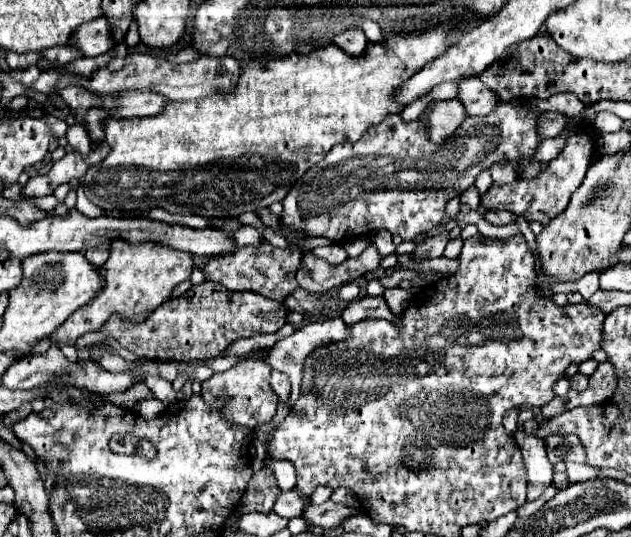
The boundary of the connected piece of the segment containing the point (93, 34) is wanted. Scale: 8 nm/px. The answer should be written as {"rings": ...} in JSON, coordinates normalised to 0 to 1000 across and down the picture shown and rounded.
{"rings":[[[151,35],[147,43],[135,43],[116,58],[116,88],[125,91],[135,106],[154,106],[182,88],[176,69],[176,50],[170,35]]]}

